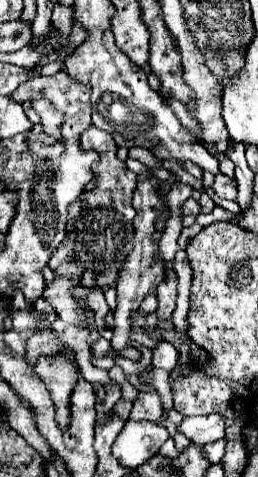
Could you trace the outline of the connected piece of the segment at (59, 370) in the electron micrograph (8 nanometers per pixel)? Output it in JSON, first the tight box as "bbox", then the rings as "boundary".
{"bbox":[36,357,76,429],"boundary":[[[38,357],[36,373],[48,385],[52,393],[52,401],[56,407],[56,421],[64,429],[70,421],[70,393],[76,385],[76,369],[72,363],[64,359],[52,357]]]}

